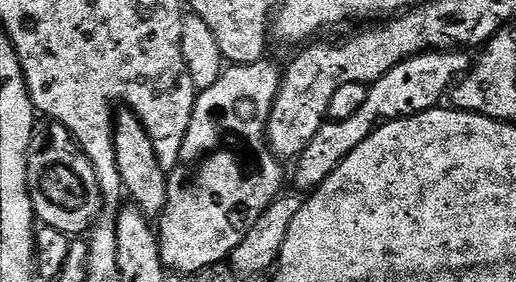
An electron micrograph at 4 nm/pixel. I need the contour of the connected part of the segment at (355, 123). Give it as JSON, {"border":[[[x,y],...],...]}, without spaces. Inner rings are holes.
{"border":[[[424,52],[397,64],[381,80],[370,83],[365,104],[349,120],[340,122],[326,121],[317,132],[306,150],[299,155],[295,170],[294,189],[299,192],[316,190],[333,172],[337,172],[337,164],[374,132],[384,120],[408,118],[426,110],[436,109],[439,102],[448,97],[449,91],[469,69],[469,61],[463,52]]]}

